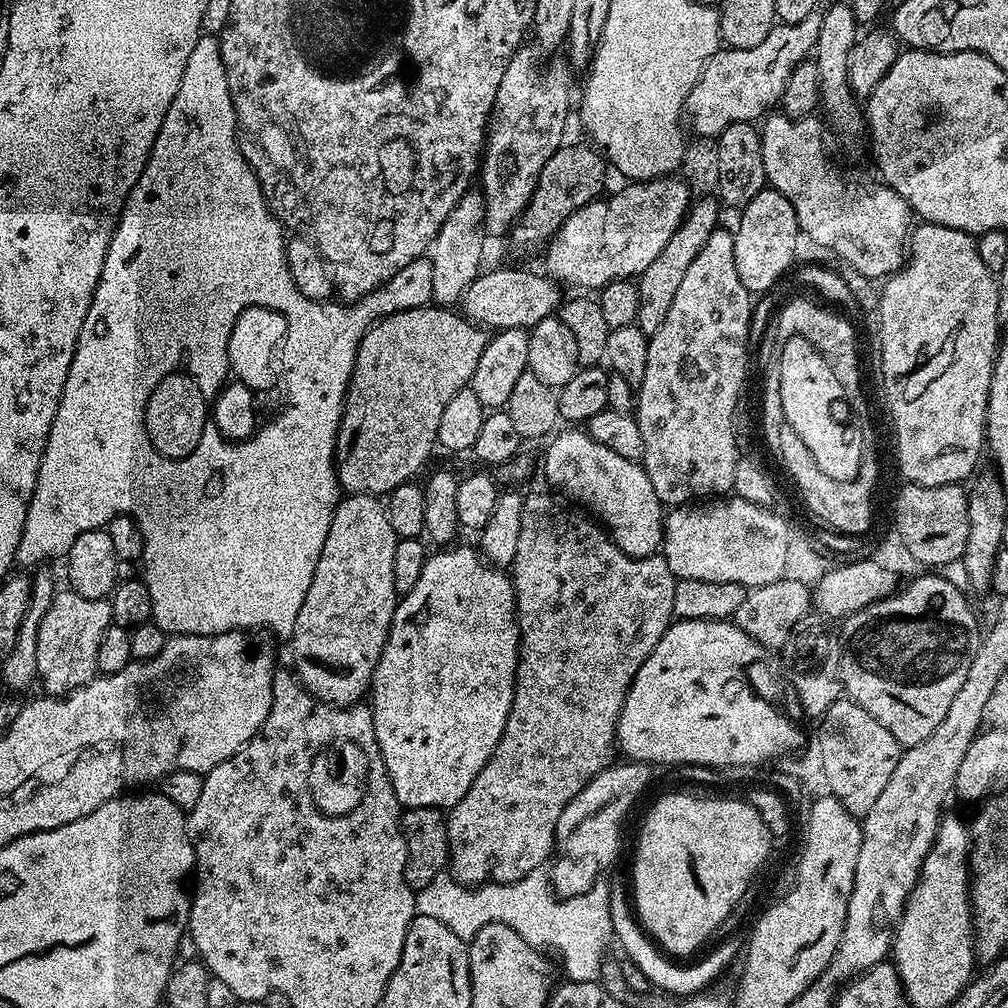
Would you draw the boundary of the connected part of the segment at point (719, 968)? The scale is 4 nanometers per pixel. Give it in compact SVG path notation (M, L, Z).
M620 874L613 877L611 875L608 881L610 884L610 920L613 939L624 950L623 955L641 967L642 974L646 975L655 989L672 996L678 994L680 998L695 995L707 989L711 985L709 983L716 979L735 957L736 959L739 957L744 946L743 939L730 938L700 962L686 967L678 965L681 963L672 961L661 952L661 949L649 938L637 920L628 895L627 877Z

